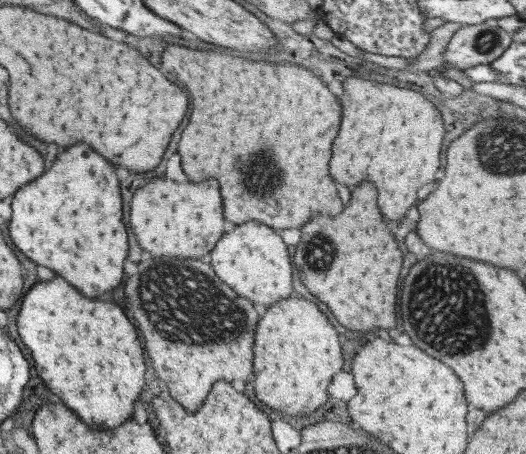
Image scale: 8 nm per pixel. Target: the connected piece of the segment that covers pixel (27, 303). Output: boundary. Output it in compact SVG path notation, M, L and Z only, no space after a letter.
M54 278L52 282L40 282L32 286L32 290L26 294L18 314L18 334L32 350L38 376L58 398L62 398L62 402L66 402L66 406L70 406L70 410L82 418L82 422L106 430L122 426L134 414L134 402L146 384L144 348L122 308L112 302L90 300L64 278Z

